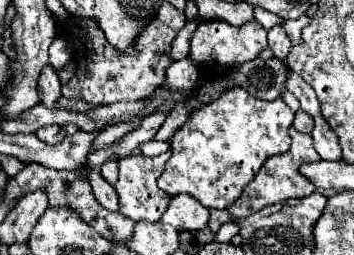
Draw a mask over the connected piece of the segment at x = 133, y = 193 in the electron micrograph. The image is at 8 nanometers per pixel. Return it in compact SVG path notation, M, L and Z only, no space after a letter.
M171 150L149 158L149 156L127 156L119 160L119 180L115 182L115 190L119 196L119 212L131 220L149 220L149 222L159 222L165 208L169 206L171 196L165 196L165 192L161 192L157 188L157 176L161 176L165 162L169 160Z

